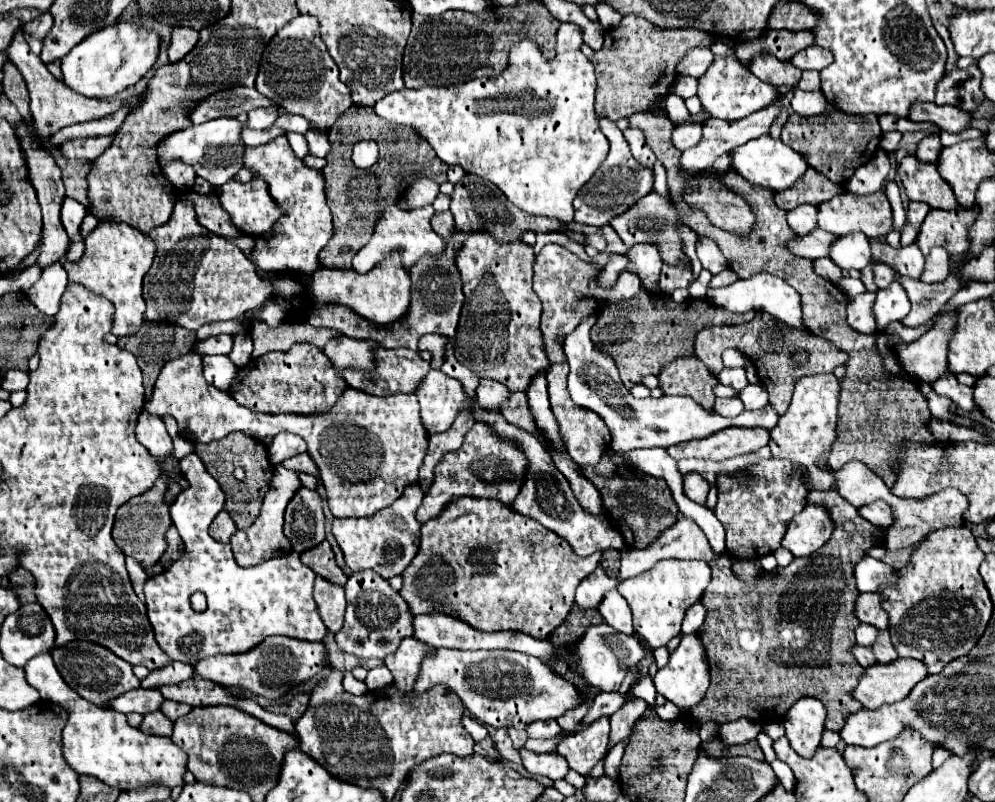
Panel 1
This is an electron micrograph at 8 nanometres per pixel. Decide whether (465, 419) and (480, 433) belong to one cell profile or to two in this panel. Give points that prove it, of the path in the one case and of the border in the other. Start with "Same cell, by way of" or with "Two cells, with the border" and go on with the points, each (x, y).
Two cells, with the border (427, 492), (430, 489), (430, 485), (432, 485), (436, 465), (444, 458), (444, 455), (458, 451), (462, 447), (468, 431), (474, 426), (475, 420)

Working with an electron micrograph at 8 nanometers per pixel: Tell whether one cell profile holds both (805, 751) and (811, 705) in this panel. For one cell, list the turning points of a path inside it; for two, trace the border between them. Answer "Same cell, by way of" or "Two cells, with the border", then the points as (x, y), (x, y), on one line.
Same cell, by way of (815, 738), (804, 713)

